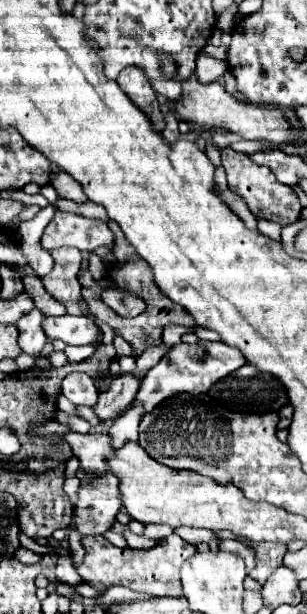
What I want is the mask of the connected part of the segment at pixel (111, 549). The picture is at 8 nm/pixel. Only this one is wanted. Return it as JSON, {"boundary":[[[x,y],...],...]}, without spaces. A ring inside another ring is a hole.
{"boundary":[[[102,535],[82,537],[82,545],[86,549],[86,557],[84,557],[84,563],[78,567],[78,575],[86,583],[90,583],[96,591],[106,591],[112,585],[124,585],[140,593],[166,595],[166,597],[182,597],[178,573],[182,563],[196,553],[196,547],[182,541],[178,535],[166,537],[160,545],[148,551],[118,549],[112,543],[108,543]]]}

